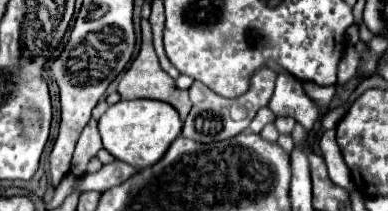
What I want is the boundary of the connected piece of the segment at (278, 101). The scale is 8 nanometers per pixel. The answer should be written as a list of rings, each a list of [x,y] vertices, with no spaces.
[[[281,72],[277,76],[269,108],[275,112],[275,116],[293,116],[305,128],[305,134],[311,132],[319,112],[315,102],[305,96],[301,82],[287,72]]]

